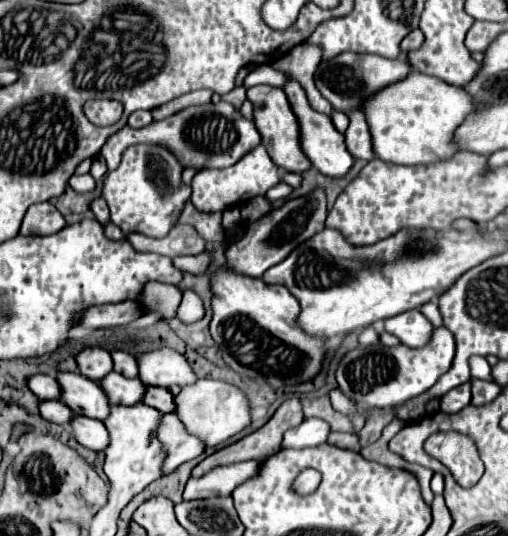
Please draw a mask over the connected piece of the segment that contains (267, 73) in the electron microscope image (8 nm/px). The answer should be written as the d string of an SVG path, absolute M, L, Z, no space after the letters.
M259 66L253 72L247 74L247 78L243 80L245 88L257 86L260 84L271 84L271 86L285 86L285 76L281 72L275 72L271 66Z

